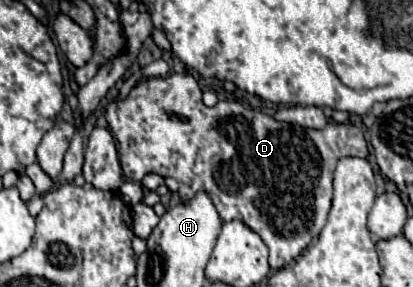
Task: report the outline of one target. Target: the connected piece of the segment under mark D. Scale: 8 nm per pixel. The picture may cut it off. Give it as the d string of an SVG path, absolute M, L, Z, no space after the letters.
M168 74L166 78L146 78L142 82L138 82L124 100L116 98L108 104L106 108L106 122L108 126L112 128L112 136L114 140L118 142L118 158L120 158L120 166L124 170L124 176L132 182L140 182L144 178L144 174L160 174L160 176L172 176L174 180L178 180L180 184L180 196L182 200L190 200L196 192L204 190L208 192L208 196L212 198L220 218L224 222L228 220L242 220L246 222L262 240L264 244L268 246L270 250L270 266L274 270L280 270L284 266L288 266L296 256L300 256L300 252L320 234L320 230L324 228L326 224L326 218L328 218L328 212L330 212L330 202L332 202L332 174L334 174L334 168L336 168L336 162L344 156L360 156L360 158L366 158L368 156L368 146L366 146L366 140L364 140L364 134L360 128L356 128L352 122L344 122L344 124L338 124L334 120L330 120L326 124L326 128L322 130L308 130L308 128L302 128L302 126L292 126L288 122L280 122L276 120L274 116L268 116L260 110L254 110L254 108L248 108L236 100L220 100L216 106L208 108L204 102L202 102L202 90L198 88L198 82L190 76L190 74Z

